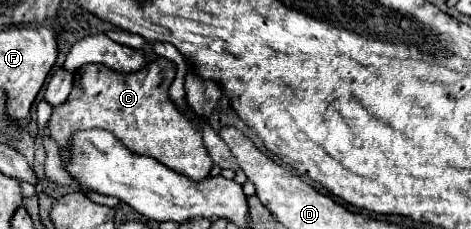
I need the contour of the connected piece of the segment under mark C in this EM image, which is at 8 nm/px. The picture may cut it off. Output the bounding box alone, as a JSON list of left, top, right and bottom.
[49,57,213,181]

